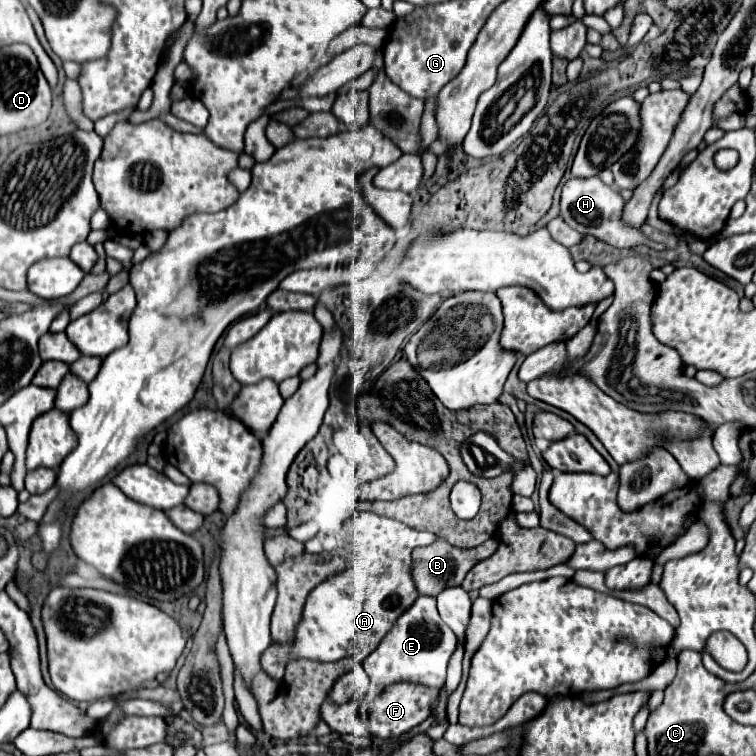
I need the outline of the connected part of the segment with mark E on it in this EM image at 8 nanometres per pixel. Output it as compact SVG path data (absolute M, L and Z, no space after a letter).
M420 595L394 627L384 635L380 645L364 659L364 671L370 677L370 691L376 695L394 681L414 681L430 687L442 687L446 681L446 665L456 649L456 635L440 619L436 599Z

